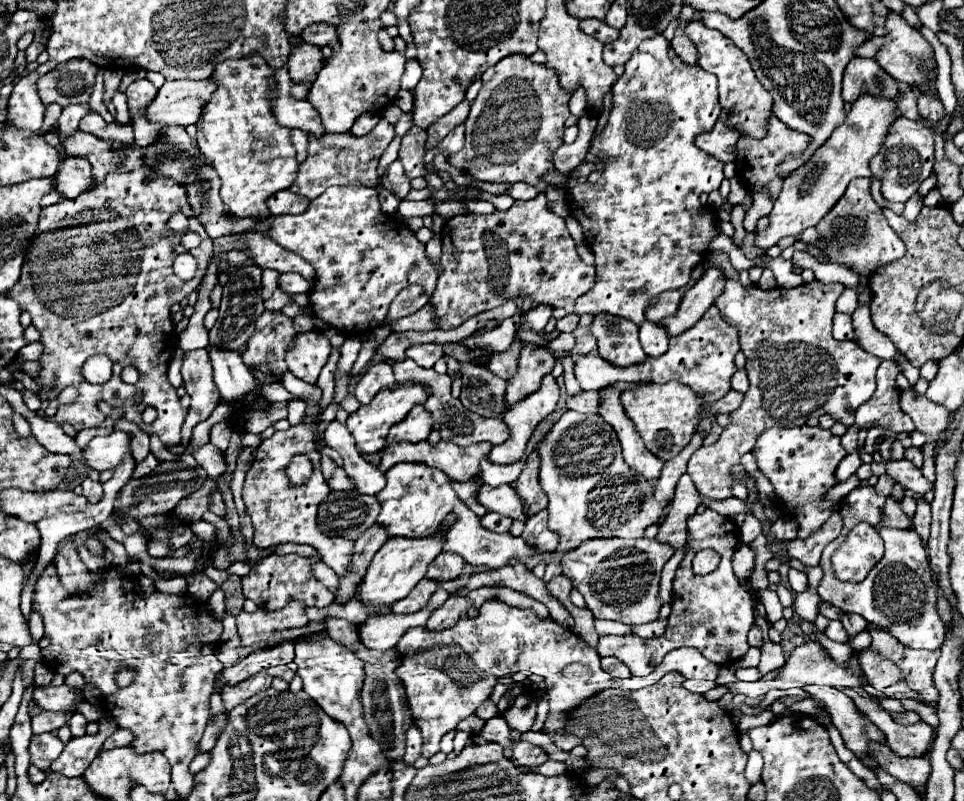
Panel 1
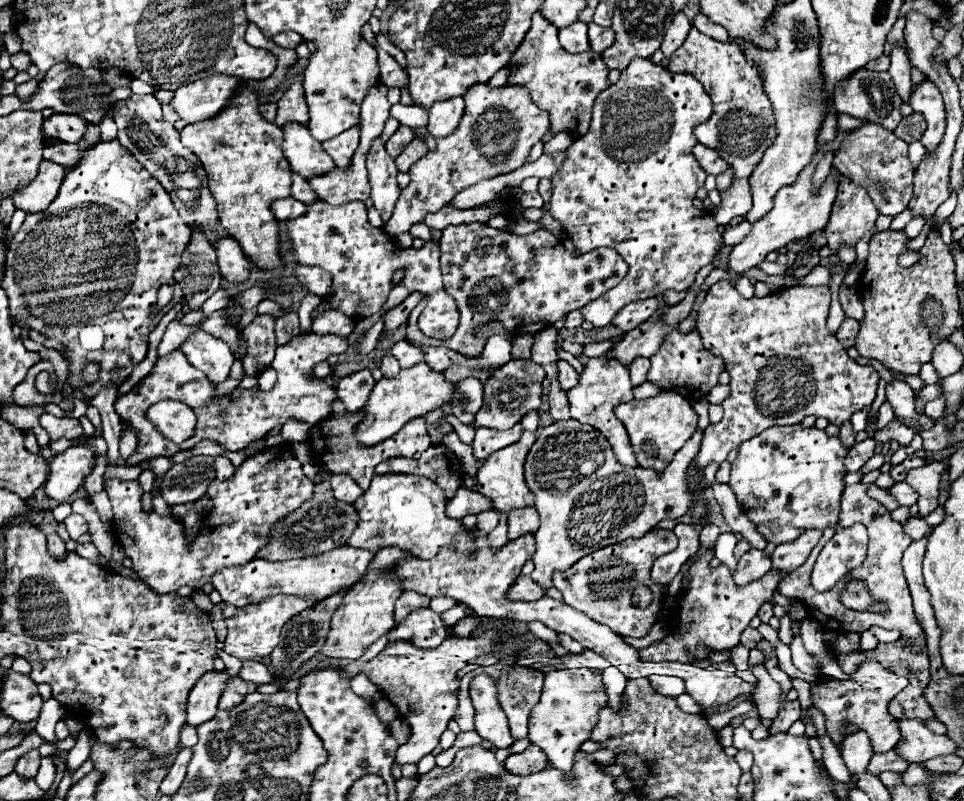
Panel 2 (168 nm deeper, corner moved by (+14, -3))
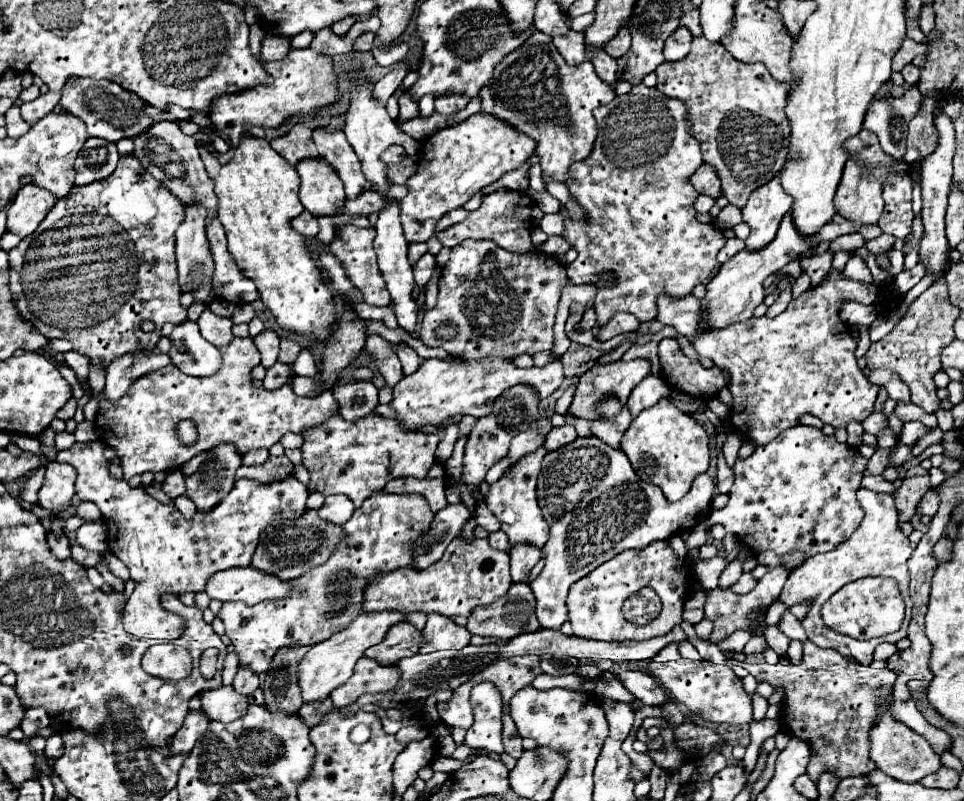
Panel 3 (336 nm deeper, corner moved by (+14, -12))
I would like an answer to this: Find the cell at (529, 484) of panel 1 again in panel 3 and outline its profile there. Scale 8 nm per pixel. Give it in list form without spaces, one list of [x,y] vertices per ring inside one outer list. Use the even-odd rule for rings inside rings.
[[[514,545],[510,549],[510,573],[512,581],[526,581],[530,569],[540,561],[540,549],[534,545]]]

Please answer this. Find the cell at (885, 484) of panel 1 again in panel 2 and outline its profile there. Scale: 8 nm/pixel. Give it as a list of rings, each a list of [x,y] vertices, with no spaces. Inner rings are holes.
[[[906,482],[894,484],[888,492],[890,492],[902,506],[912,506],[912,504],[916,504],[916,500],[918,500],[918,492],[916,492],[910,484],[906,484]]]

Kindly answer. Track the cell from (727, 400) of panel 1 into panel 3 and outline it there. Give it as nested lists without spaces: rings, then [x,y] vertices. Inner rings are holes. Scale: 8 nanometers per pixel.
[[[660,399],[654,407],[644,409],[624,433],[622,451],[630,459],[640,479],[658,485],[668,501],[680,501],[696,475],[704,473],[710,463],[708,433],[688,413],[682,413],[668,399]]]

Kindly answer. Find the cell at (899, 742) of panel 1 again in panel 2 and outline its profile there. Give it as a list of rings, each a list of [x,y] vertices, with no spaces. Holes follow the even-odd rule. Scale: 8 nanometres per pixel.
[[[894,750],[884,752],[884,754],[874,754],[870,764],[868,764],[868,772],[874,774],[874,776],[878,776],[878,774],[882,774],[886,770],[890,770],[890,772],[904,772],[904,768],[908,768],[906,762]]]

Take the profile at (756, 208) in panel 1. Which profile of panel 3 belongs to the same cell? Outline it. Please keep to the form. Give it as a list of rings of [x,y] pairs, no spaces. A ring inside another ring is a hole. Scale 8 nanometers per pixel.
[[[728,239],[726,241],[726,245],[720,249],[720,253],[718,253],[718,261],[720,263],[726,263],[730,257],[734,257],[738,251],[742,251],[744,249],[744,241],[742,239]]]

